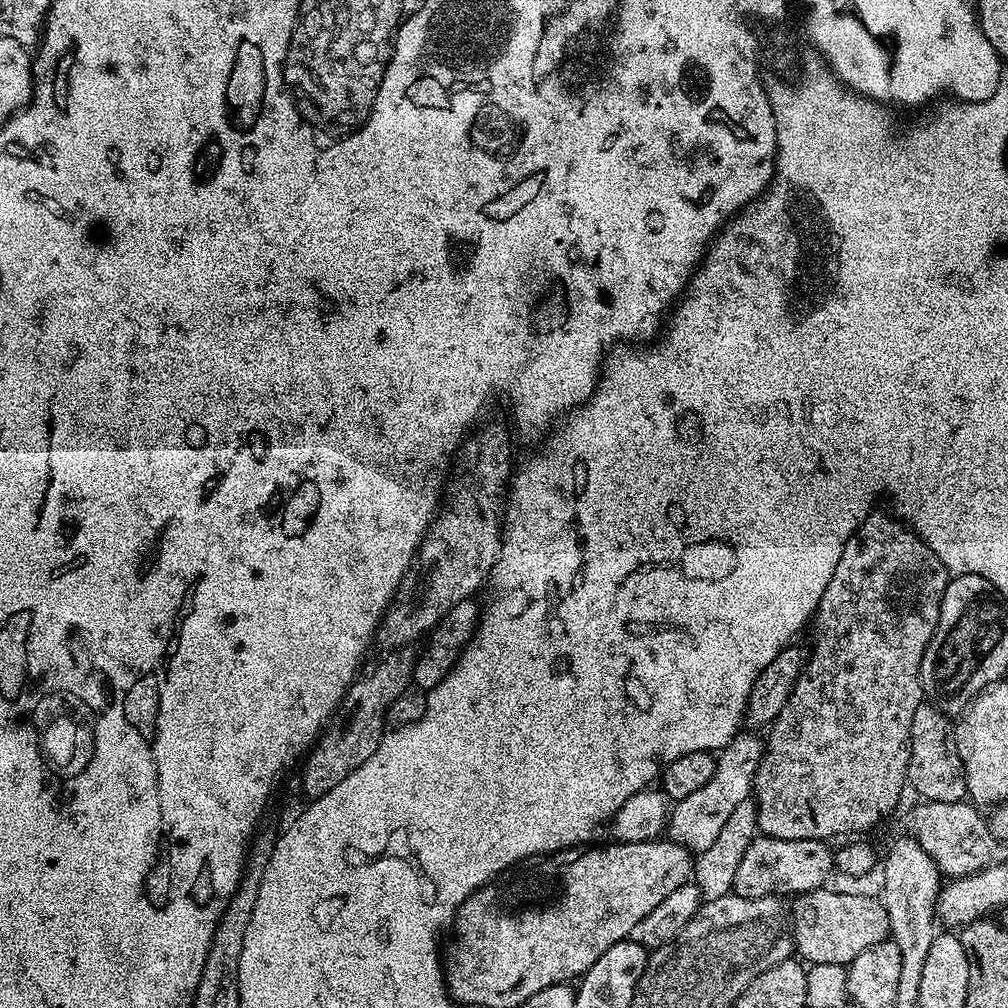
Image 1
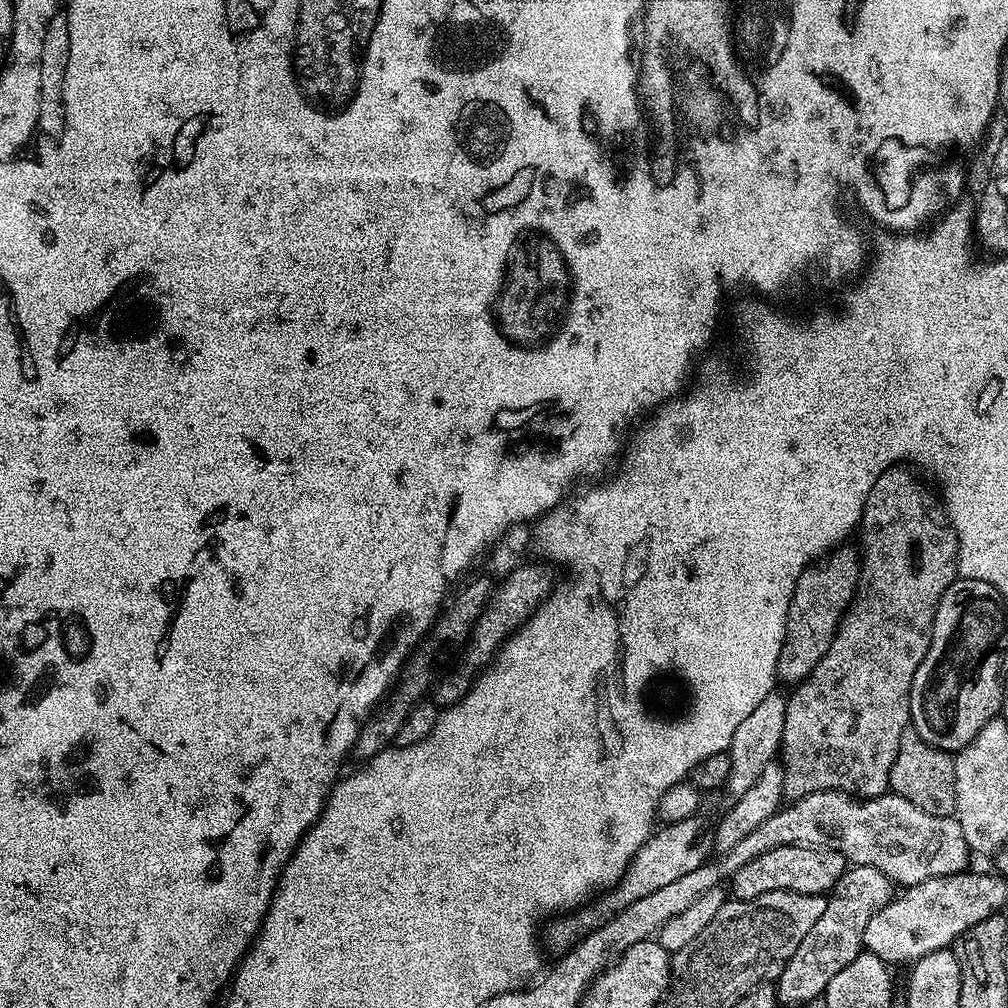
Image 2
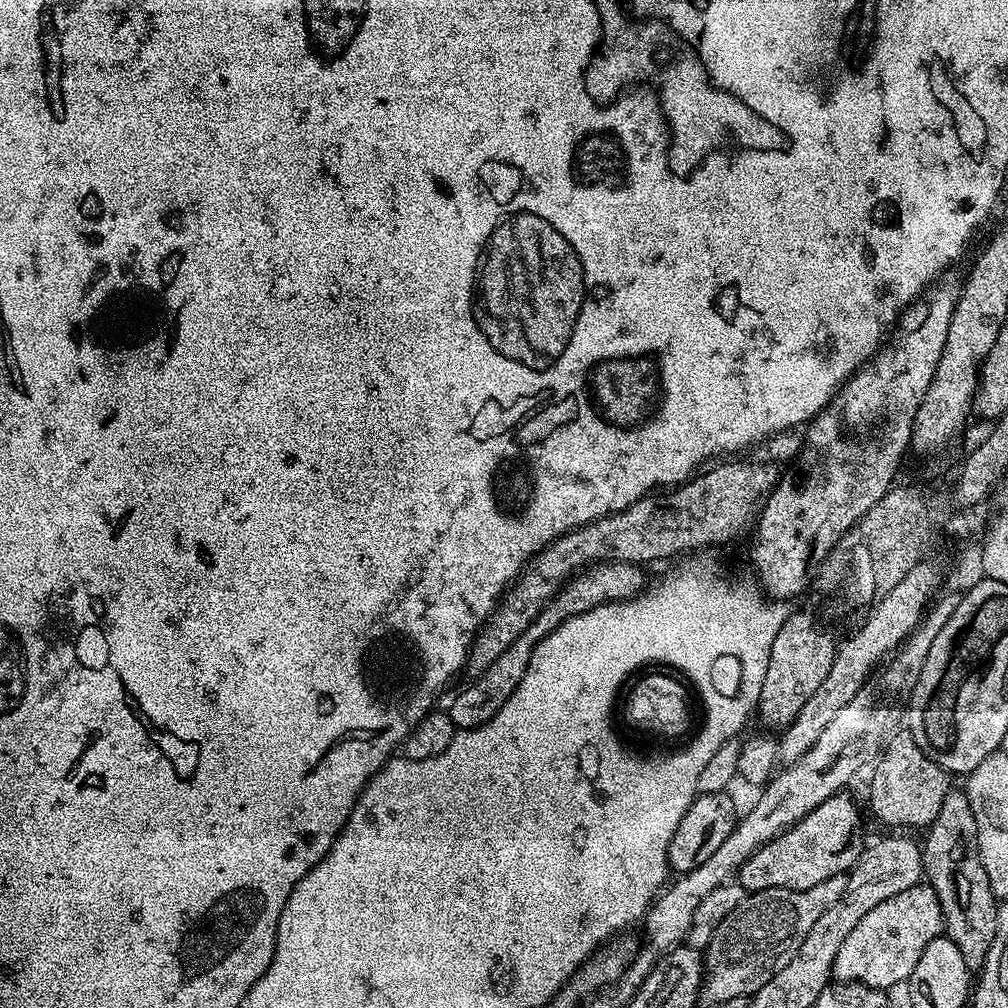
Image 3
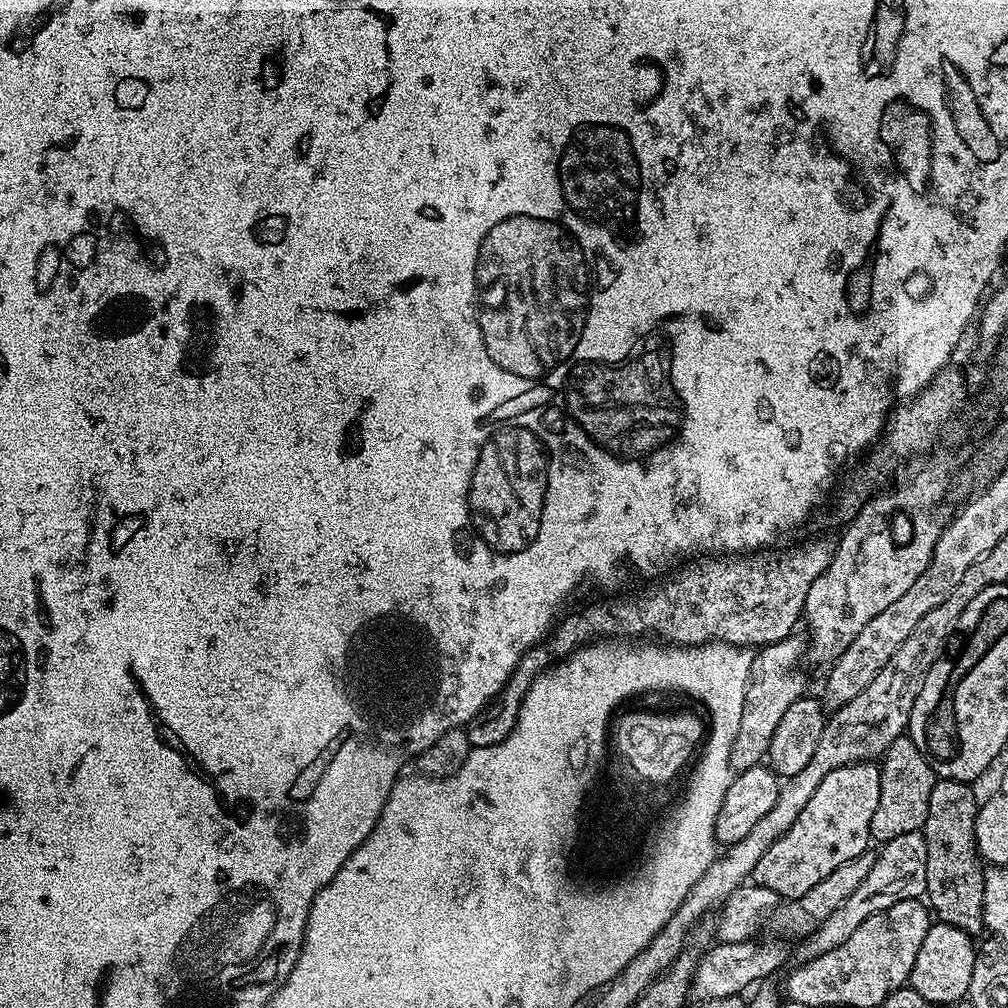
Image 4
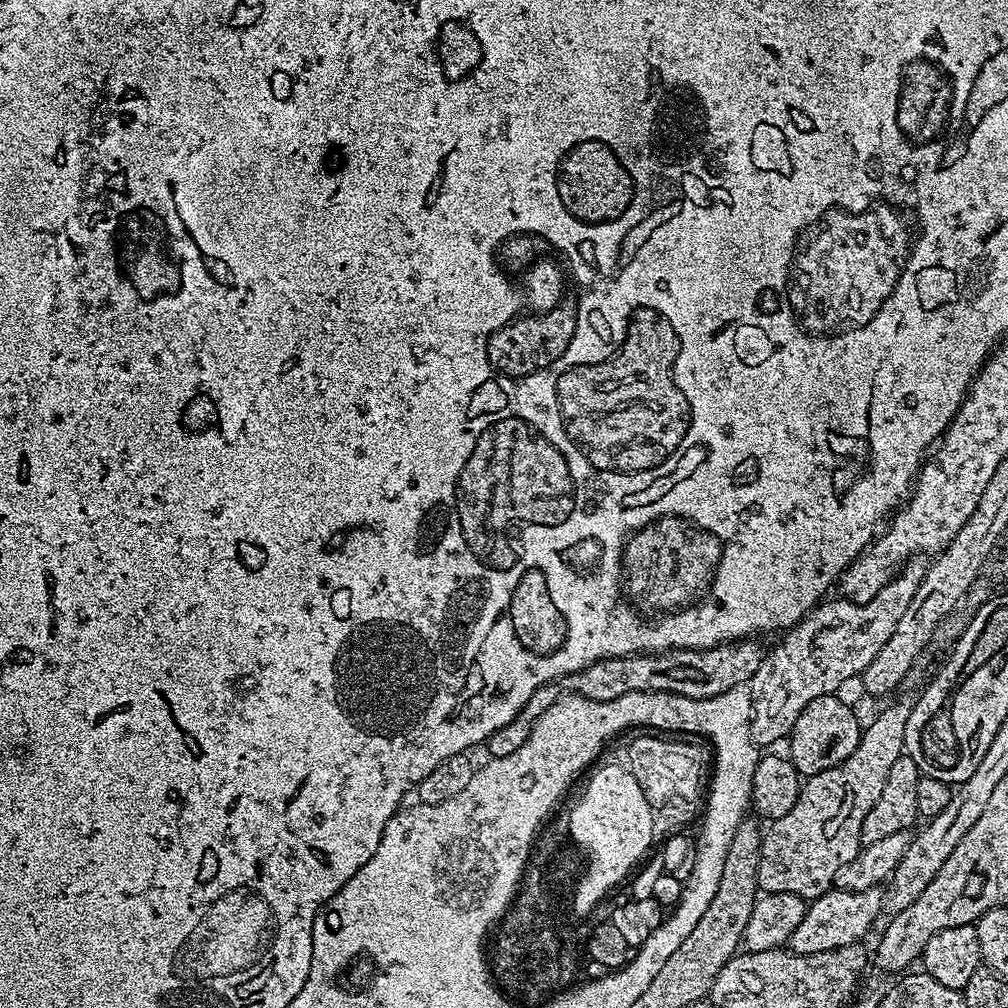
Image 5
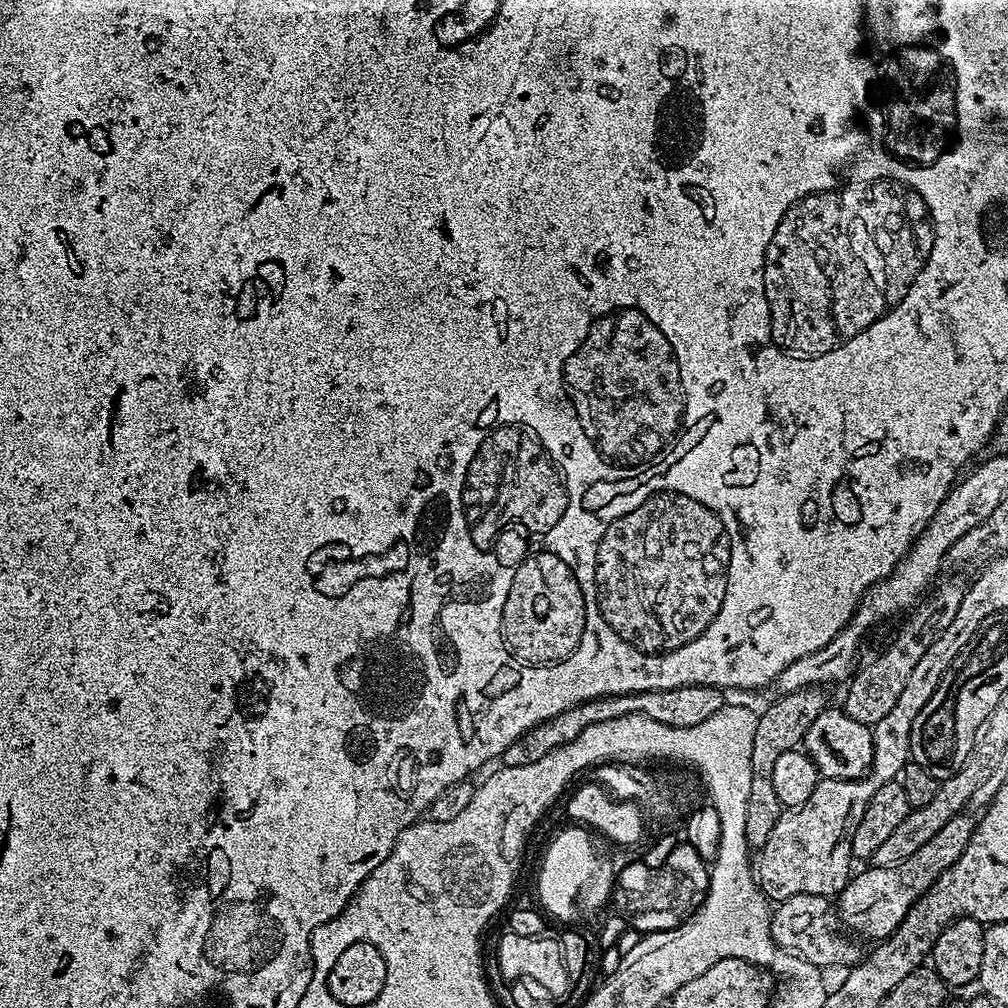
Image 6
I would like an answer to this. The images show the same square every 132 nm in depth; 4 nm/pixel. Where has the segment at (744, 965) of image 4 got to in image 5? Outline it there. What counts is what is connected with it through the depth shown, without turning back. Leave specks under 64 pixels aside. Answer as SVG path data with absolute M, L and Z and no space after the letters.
M833 886L829 892L823 892L817 900L805 907L802 922L798 930L790 934L787 947L793 956L822 954L826 950L838 950L842 946L861 943L864 935L876 924L876 919L886 908L886 896L879 887L861 892L847 892Z

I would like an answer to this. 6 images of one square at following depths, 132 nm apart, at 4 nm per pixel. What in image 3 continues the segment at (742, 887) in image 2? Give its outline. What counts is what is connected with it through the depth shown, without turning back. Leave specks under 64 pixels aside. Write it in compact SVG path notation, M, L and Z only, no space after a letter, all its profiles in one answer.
M848 794L826 798L822 806L810 810L769 844L763 844L739 870L738 883L743 886L745 893L775 888L810 890L810 886L818 886L818 882L826 882L826 878L851 872L865 840L860 833L860 808L844 795Z

